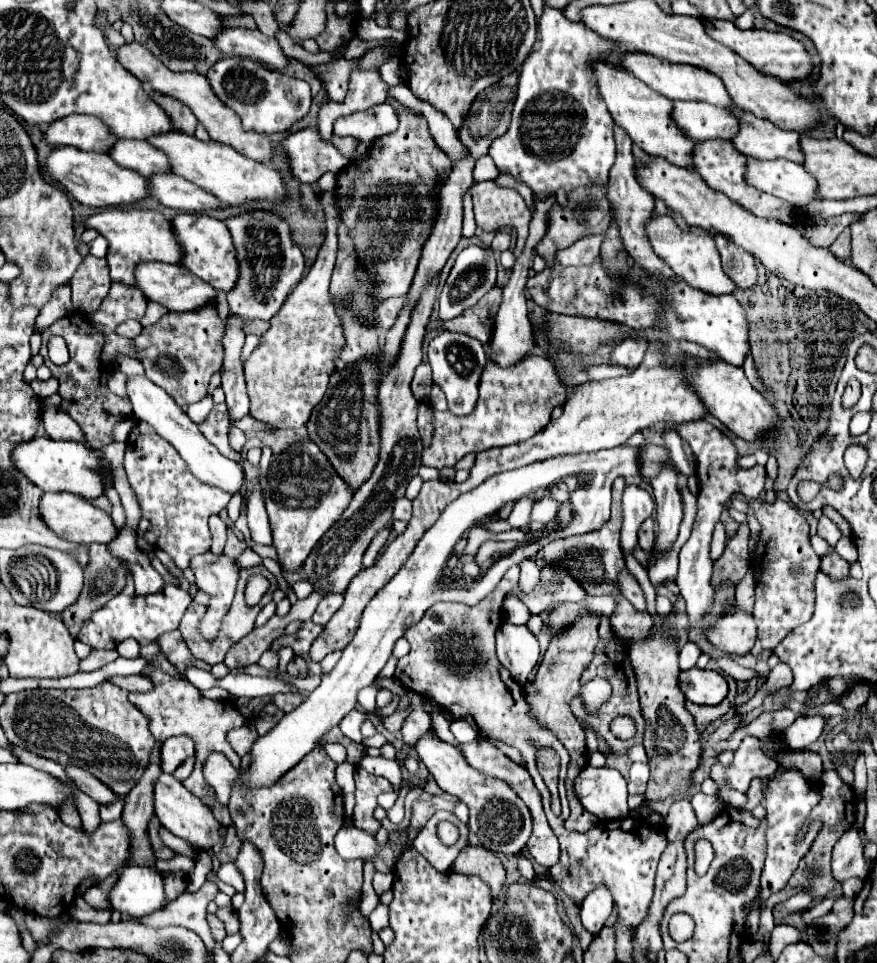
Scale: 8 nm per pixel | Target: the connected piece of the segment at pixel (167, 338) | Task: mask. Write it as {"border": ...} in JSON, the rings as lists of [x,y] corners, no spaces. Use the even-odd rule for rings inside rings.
{"border":[[[208,304],[208,308],[200,308],[200,312],[168,312],[134,338],[146,376],[164,388],[178,406],[202,400],[208,394],[210,378],[222,370],[224,324],[228,324],[228,318],[222,320],[218,308]]]}

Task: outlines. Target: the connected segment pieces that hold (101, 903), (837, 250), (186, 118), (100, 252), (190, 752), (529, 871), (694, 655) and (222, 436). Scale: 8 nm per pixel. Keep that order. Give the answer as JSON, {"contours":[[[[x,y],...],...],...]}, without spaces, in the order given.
{"contours":[[[[92,886],[84,892],[84,900],[95,909],[107,909],[111,906],[108,897],[104,896],[104,892],[98,886]]],[[[846,228],[846,230],[840,234],[840,238],[830,246],[830,252],[832,252],[836,258],[846,260],[846,258],[850,256],[848,250],[850,250],[850,230]]],[[[154,90],[150,92],[150,96],[152,96],[154,102],[160,104],[160,108],[164,108],[164,112],[170,116],[172,124],[174,124],[180,132],[184,132],[184,134],[194,134],[194,130],[196,130],[196,126],[198,126],[198,120],[196,120],[196,116],[190,112],[188,106],[184,106],[182,102],[174,100],[174,98],[168,98],[168,96],[164,96],[164,94],[158,94],[158,92],[154,92]]],[[[98,236],[96,240],[90,242],[90,254],[98,256],[98,258],[104,258],[108,252],[108,242],[104,240],[104,236]]],[[[188,736],[168,738],[160,748],[160,768],[168,774],[174,774],[174,770],[190,756],[194,756],[194,742]]],[[[520,852],[520,854],[516,854],[516,858],[518,858],[518,870],[520,870],[520,874],[524,876],[524,878],[534,878],[536,874],[534,874],[534,868],[532,868],[532,862]]],[[[688,640],[682,650],[680,650],[680,668],[694,668],[696,666],[696,660],[700,656],[700,648],[696,642]]],[[[212,408],[208,420],[204,424],[200,424],[200,432],[208,438],[208,442],[212,442],[226,458],[236,460],[240,466],[244,466],[244,460],[240,452],[232,450],[228,444],[228,408]]]]}

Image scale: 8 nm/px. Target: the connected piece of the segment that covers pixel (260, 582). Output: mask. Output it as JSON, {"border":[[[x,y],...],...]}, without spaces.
{"border":[[[252,576],[252,580],[248,580],[248,586],[246,586],[248,604],[258,604],[266,590],[268,590],[268,580],[264,576]]]}

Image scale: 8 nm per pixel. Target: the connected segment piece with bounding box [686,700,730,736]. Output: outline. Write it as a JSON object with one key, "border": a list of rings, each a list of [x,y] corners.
{"border":[[[722,700],[722,702],[716,704],[716,706],[702,706],[702,704],[686,702],[686,710],[694,716],[698,734],[704,736],[706,728],[708,728],[714,720],[718,720],[718,718],[722,718],[722,716],[728,714],[728,710],[730,710],[730,702],[728,702],[728,700]]]}

